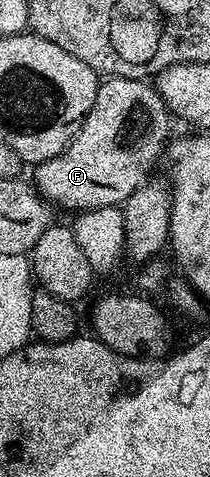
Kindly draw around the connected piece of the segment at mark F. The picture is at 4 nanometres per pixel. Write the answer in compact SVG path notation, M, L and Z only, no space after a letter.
M112 76L103 79L98 85L96 102L84 118L82 128L70 139L70 145L56 158L45 160L33 169L32 183L43 200L62 208L85 210L104 206L121 206L144 183L154 168L158 156L163 155L171 139L170 120L172 113L167 108L157 87L146 80L129 80Z

